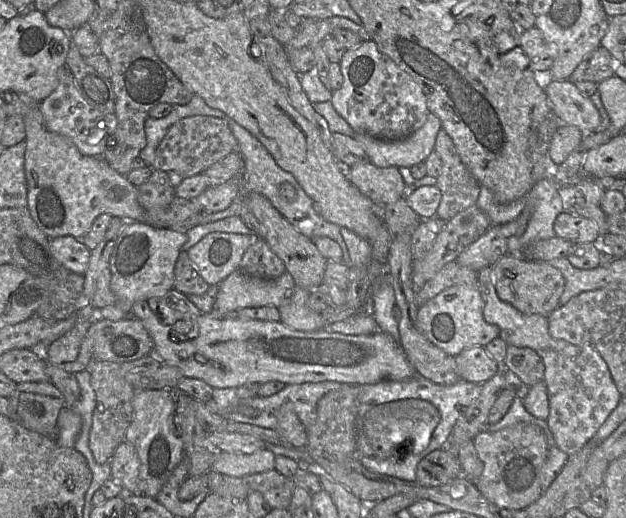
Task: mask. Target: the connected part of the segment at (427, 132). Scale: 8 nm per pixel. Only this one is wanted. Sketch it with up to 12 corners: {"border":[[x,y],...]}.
{"border":[[440,119],[400,140],[354,139],[375,166],[410,168],[434,152]]}

